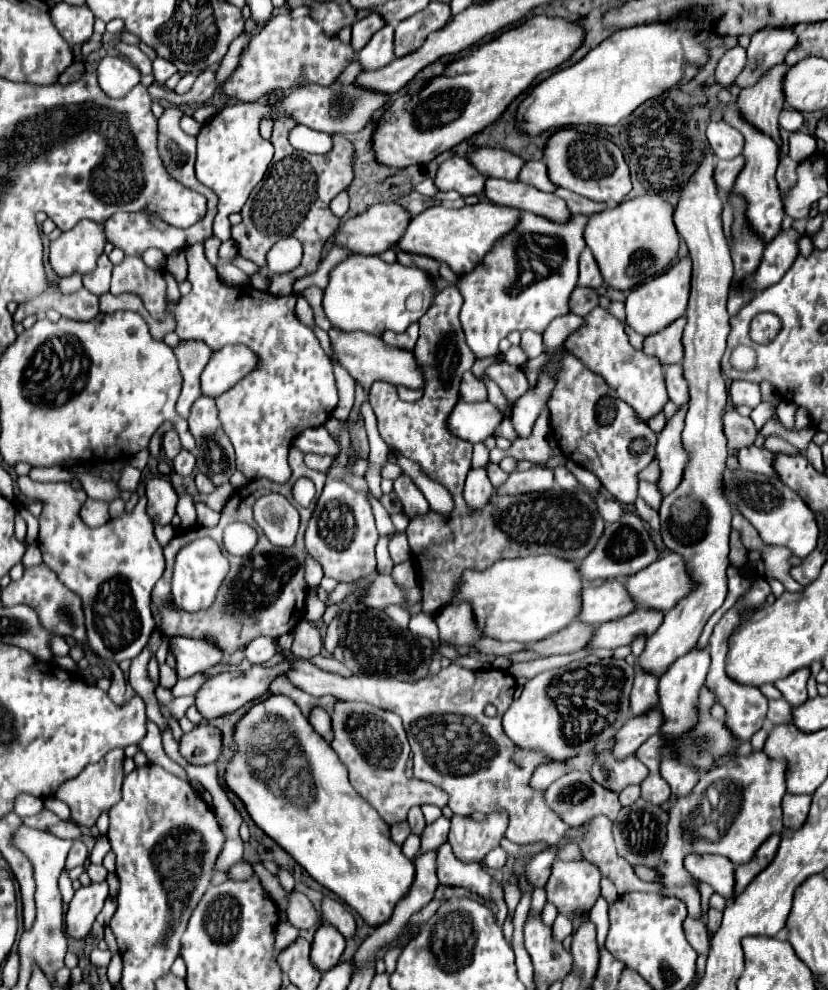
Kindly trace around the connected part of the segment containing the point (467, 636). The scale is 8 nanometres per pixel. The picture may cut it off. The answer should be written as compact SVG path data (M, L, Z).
M466 602L442 608L440 612L434 614L434 620L440 628L440 640L456 648L470 646L474 640L482 638L482 634L474 626L470 604Z

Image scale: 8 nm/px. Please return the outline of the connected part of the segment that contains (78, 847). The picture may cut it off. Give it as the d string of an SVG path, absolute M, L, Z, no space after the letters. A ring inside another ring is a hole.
M74 840L72 848L70 848L70 854L68 854L68 860L66 860L66 868L72 870L74 866L84 864L86 858L88 858L88 848L84 846L82 840Z

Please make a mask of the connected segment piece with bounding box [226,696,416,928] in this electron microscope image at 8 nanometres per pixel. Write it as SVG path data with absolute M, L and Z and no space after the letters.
M270 696L252 706L252 710L236 724L236 744L238 750L226 768L226 784L246 804L256 826L280 844L318 884L356 910L368 926L378 928L386 924L394 906L406 896L414 882L414 862L392 842L390 826L382 816L378 816L378 812L350 786L348 772L336 752L314 732L300 708L286 696Z

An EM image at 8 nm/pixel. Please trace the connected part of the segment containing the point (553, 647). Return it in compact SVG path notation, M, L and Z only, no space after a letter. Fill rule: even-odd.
M574 622L566 628L562 628L560 632L540 640L538 644L532 644L532 646L526 646L518 656L510 654L508 658L512 662L518 662L520 660L532 660L536 656L552 656L552 654L570 654L570 652L578 652L580 648L584 648L588 644L592 636L592 626L590 624L584 624L584 622Z

